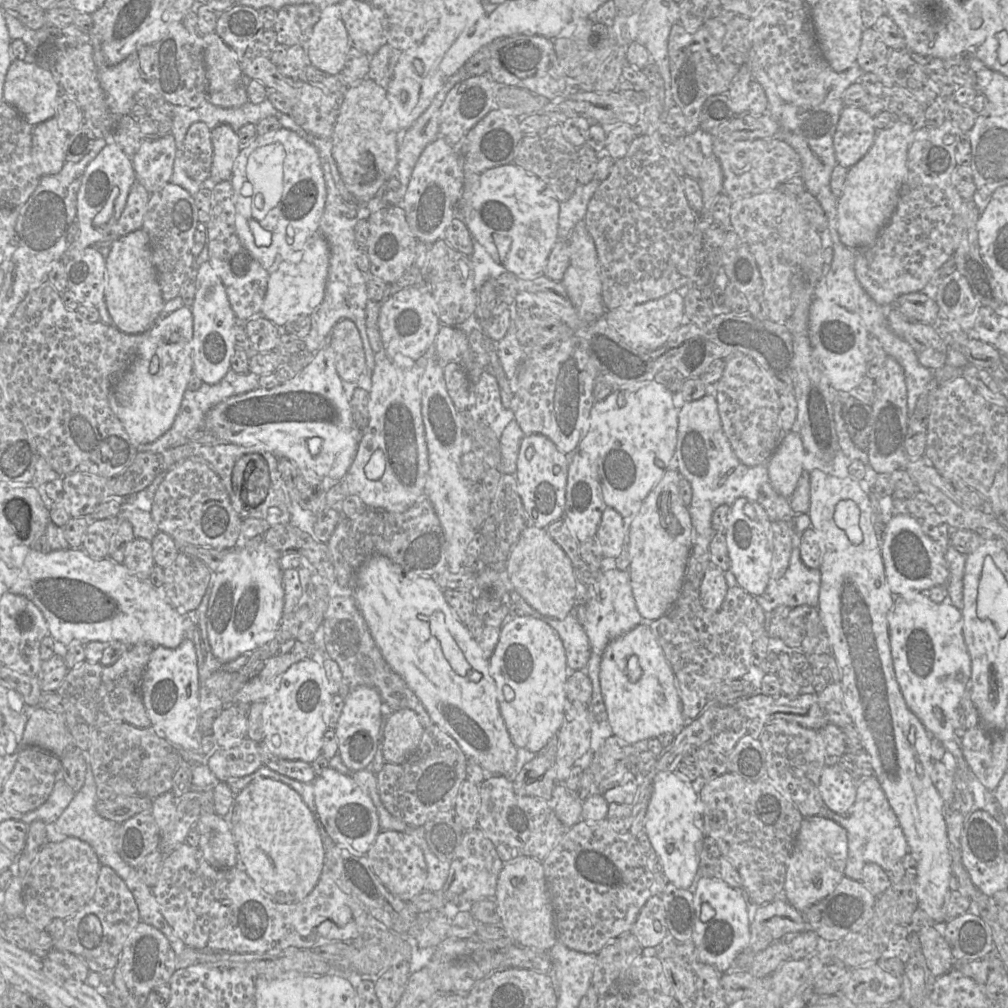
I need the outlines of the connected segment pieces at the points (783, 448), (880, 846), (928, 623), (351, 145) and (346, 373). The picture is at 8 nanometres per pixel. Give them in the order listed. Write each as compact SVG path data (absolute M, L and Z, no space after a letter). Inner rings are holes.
M784 433L767 462L768 476L774 490L790 499L803 471L804 446L798 433Z
M876 777L864 778L857 782L856 787L855 802L846 814L837 814L824 807L818 816L835 821L847 832L848 854L844 877L860 881L866 863L879 865L889 876L895 865L910 852L907 841Z
M907 591L894 594L893 606L888 613L889 642L896 680L907 707L920 720L925 729L943 745L955 758L958 773L967 783L967 779L975 775L963 757L961 738L961 718L959 719L959 703L965 690L969 690L971 676L971 659L964 641L961 612L949 601L933 602L926 592ZM935 707L943 711L943 720L939 721L933 714Z
M369 78L350 85L340 102L340 111L334 125L332 156L348 190L359 203L364 204L375 197L379 188L392 176L397 166L400 138L403 132L387 99L387 92L384 87Z
M350 319L338 321L330 335L335 368L345 382L356 382L365 370L365 355L359 331Z

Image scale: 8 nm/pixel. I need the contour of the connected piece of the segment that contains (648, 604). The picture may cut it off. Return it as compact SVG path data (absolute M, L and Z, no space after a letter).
M666 470L644 499L638 513L632 519L625 519L629 521L628 572L635 604L643 622L653 622L663 616L677 600L682 587L693 544L693 525L688 507L680 495L681 478L678 470Z

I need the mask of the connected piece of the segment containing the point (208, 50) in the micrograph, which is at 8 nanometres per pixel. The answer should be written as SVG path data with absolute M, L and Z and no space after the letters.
M215 32L202 35L208 100L217 107L237 108L248 102L236 53Z

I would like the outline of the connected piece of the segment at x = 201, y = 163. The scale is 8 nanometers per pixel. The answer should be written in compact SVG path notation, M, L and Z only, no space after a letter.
M203 122L193 123L184 139L184 170L190 178L203 183L210 177L212 158L211 130Z

